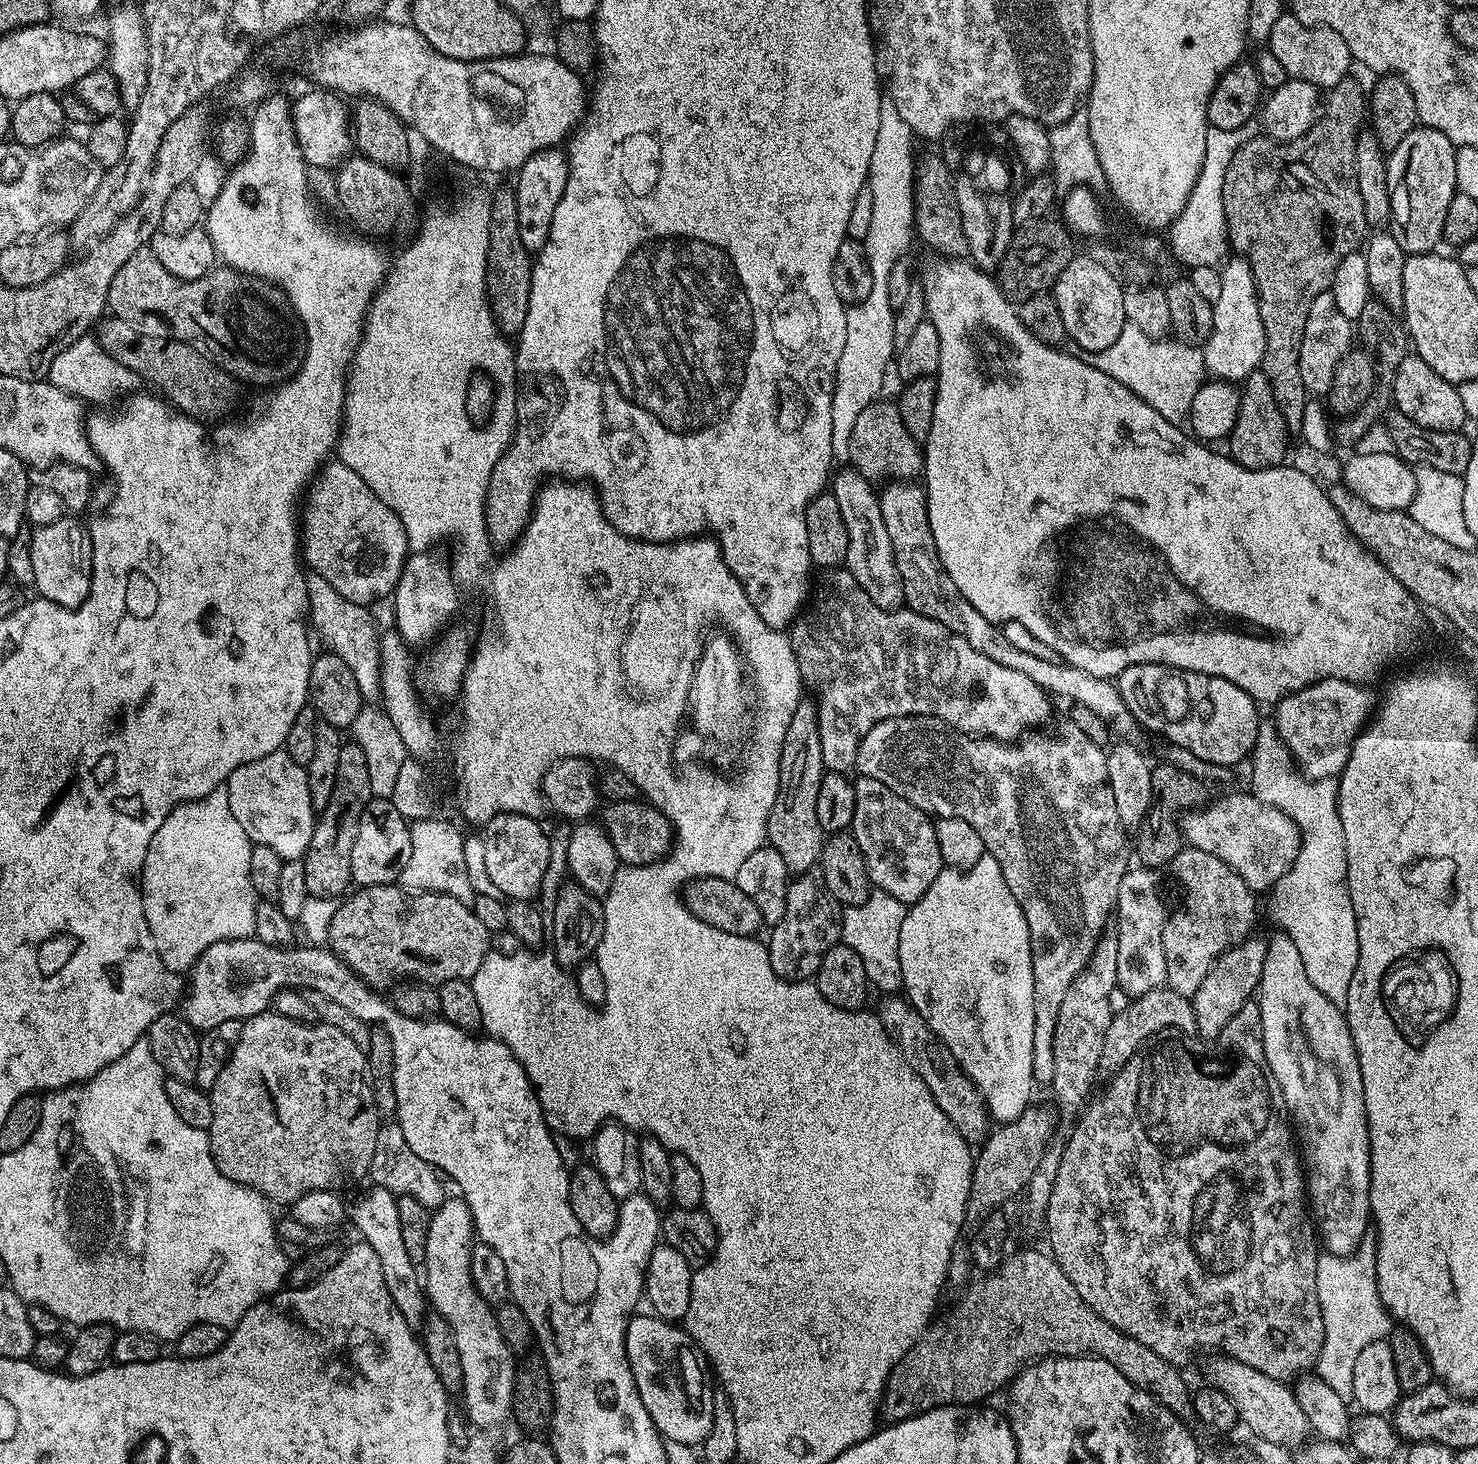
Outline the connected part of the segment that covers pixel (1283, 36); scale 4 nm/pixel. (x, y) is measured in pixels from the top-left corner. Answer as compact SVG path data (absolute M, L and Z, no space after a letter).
M1282 14L1278 22L1274 22L1274 30L1270 30L1266 48L1278 58L1278 62L1291 79L1305 80L1321 90L1332 88L1346 79L1349 75L1348 67L1353 67L1354 64L1350 46L1342 42L1342 34L1329 28L1315 28L1304 24L1291 14Z

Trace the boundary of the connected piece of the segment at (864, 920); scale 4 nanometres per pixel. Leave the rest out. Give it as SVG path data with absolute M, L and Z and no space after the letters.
M875 889L862 906L844 908L841 913L841 941L862 958L869 985L873 989L882 990L884 994L895 993L903 987L901 962L898 960L898 937L907 909L907 905L898 902L892 895Z

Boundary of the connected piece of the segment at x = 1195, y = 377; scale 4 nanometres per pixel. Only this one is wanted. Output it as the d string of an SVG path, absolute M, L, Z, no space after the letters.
M1125 323L1122 334L1106 350L1091 352L1079 350L1082 362L1102 370L1102 374L1110 374L1122 386L1126 386L1135 396L1142 398L1162 418L1171 424L1180 424L1192 410L1194 394L1206 383L1206 369L1204 367L1204 353L1195 344L1181 344L1175 338L1151 340L1136 324Z

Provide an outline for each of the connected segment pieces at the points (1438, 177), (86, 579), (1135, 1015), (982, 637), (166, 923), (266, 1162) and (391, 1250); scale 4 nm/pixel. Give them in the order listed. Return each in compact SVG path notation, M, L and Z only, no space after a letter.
M1417 126L1402 142L1398 142L1396 148L1391 149L1388 156L1388 189L1390 190L1390 206L1392 207L1392 219L1390 231L1394 238L1398 238L1398 246L1408 256L1419 256L1433 251L1437 243L1441 243L1444 235L1444 223L1446 222L1446 210L1450 206L1450 198L1458 191L1456 186L1456 154L1457 147L1442 134L1433 128Z
M65 514L58 522L50 522L50 526L36 528L30 542L35 591L40 591L39 595L47 603L56 604L60 608L78 608L90 594L92 543L87 527L76 520L79 519Z
M1165 986L1129 999L1126 1010L1115 1013L1108 1027L1102 1057L1103 1067L1105 1069L1108 1067L1109 1070L1122 1067L1140 1049L1141 1044L1151 1040L1156 1033L1171 1029L1173 1026L1182 1026L1183 1031L1188 1034L1196 1032L1194 1010L1189 997L1173 992L1171 988Z
M893 480L885 483L879 489L878 495L880 509L882 510L882 522L886 522L886 531L890 534L890 546L894 546L894 562L898 566L898 574L904 591L904 604L907 607L926 618L937 620L942 626L946 626L951 632L958 634L966 642L970 642L970 646L974 650L978 650L982 654L986 654L986 658L998 662L998 666L1010 666L1010 670L1018 670L1022 674L1026 674L1036 685L1053 697L1065 696L1068 702L1072 704L1081 704L1082 706L1087 706L1089 710L1094 710L1094 714L1098 714L1098 718L1102 718L1102 722L1106 722L1115 735L1116 732L1120 735L1117 737L1132 738L1132 735L1138 732L1137 721L1130 714L1126 702L1120 697L1119 688L1116 687L1111 679L1091 676L1086 674L1084 670L1078 670L1069 664L1057 662L1055 659L1052 659L1053 661L1043 660L1042 657L1035 656L1032 652L1023 652L1018 645L1011 644L996 629L999 627L993 621L988 620L982 614L978 614L978 610L974 610L974 606L970 606L970 602L966 602L966 598L960 596L958 589L952 585L950 578L940 567L940 559L934 546L934 538L930 534L930 522L928 521L924 493L919 483L912 480Z
M227 787L215 788L206 798L179 804L158 826L158 834L146 850L138 883L144 899L146 922L154 934L154 946L162 962L176 970L188 970L214 942L255 937L254 910L258 897L250 882L250 854L253 842L230 810Z
M271 1010L247 1017L240 1025L239 1042L210 1089L214 1118L210 1118L206 1131L218 1170L226 1178L260 1192L265 1200L277 1200L284 1206L307 1192L344 1190L347 1184L363 1176L365 1179L372 1171L374 1142L378 1142L382 1123L367 1071L365 1049L350 1042L338 1026L303 1024Z
M369 1185L360 1193L348 1208L348 1218L351 1224L360 1232L359 1236L370 1245L382 1267L382 1278L385 1279L387 1293L395 1308L402 1311L408 1324L419 1325L426 1314L426 1292L419 1267L413 1263L410 1254L403 1245L402 1226L399 1225L398 1198L385 1187Z

